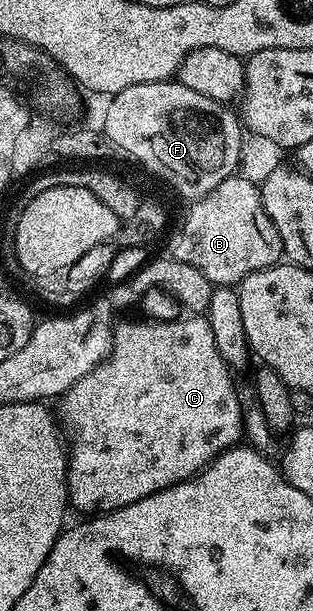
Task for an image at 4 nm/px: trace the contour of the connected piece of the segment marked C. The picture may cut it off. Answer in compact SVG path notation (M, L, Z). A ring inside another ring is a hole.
M185 315L182 321L137 321L134 325L118 324L113 331L113 349L108 357L101 361L79 383L75 383L59 398L61 413L59 425L67 438L67 456L69 458L69 503L81 515L100 515L114 513L116 509L127 507L131 503L139 503L139 499L147 499L147 495L155 495L155 491L163 491L180 481L206 469L220 453L234 448L237 440L242 440L245 428L245 413L241 409L241 397L237 394L237 385L233 382L230 366L225 364L219 355L219 347L215 347L215 338L211 327L204 316Z

